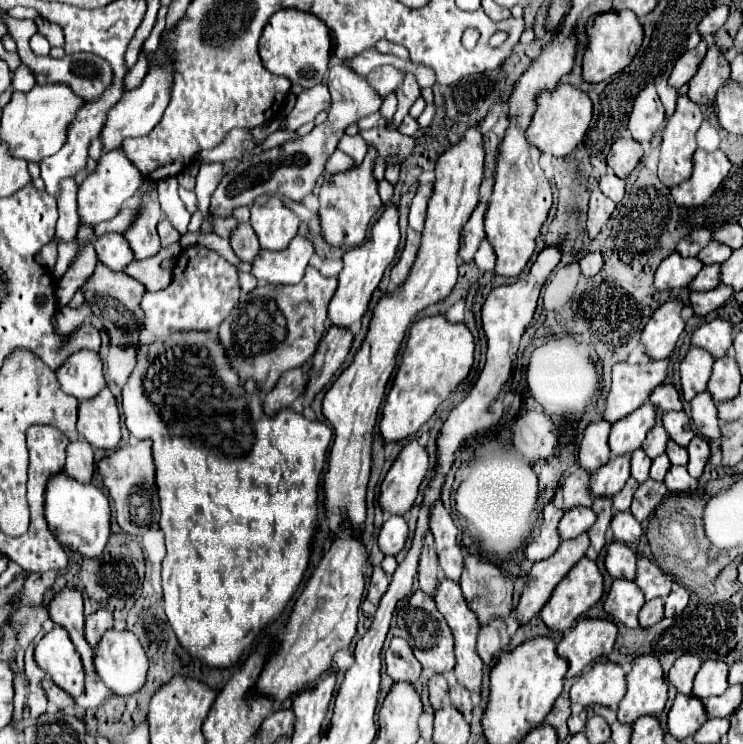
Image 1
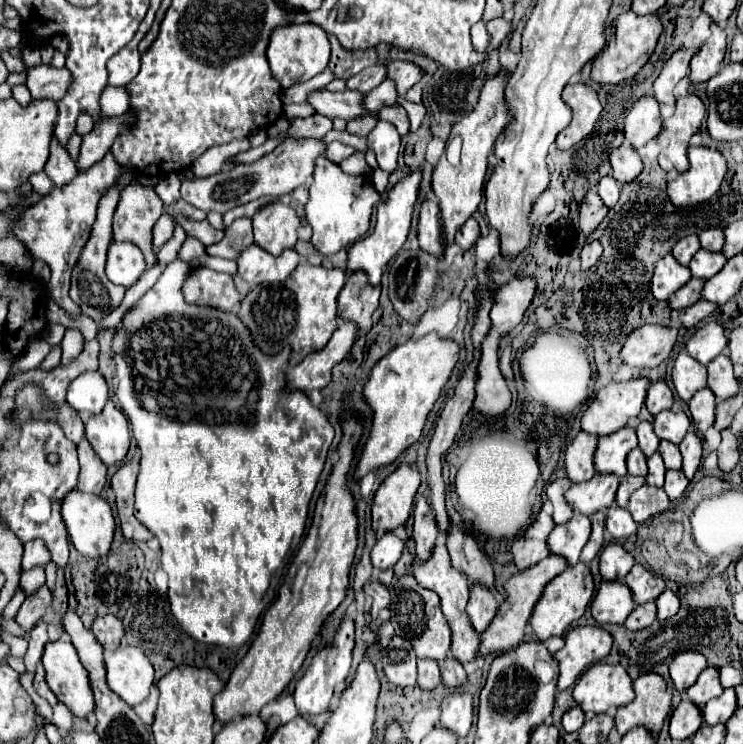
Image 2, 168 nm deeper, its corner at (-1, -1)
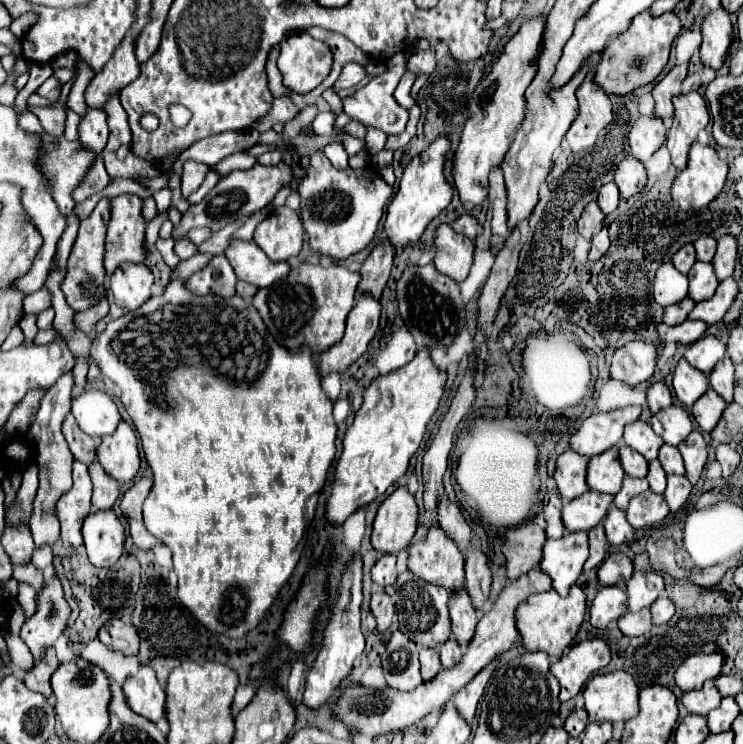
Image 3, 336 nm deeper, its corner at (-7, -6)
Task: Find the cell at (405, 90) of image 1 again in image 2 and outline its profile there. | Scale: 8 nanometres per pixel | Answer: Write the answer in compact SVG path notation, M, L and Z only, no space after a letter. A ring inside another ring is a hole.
M389 62L389 80L395 82L397 94L399 98L403 98L407 94L407 90L417 84L423 78L423 70L419 70L415 64L411 62Z

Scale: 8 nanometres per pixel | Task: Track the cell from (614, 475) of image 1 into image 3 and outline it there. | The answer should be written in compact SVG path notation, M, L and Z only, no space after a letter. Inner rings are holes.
M587 491L581 497L563 503L561 519L565 523L565 533L589 531L591 527L599 525L607 515L611 501L613 501L613 495Z

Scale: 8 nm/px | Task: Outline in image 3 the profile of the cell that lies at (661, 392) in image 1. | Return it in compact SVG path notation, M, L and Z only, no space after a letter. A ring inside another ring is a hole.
M655 381L647 389L647 405L653 413L671 405L671 393L663 381Z

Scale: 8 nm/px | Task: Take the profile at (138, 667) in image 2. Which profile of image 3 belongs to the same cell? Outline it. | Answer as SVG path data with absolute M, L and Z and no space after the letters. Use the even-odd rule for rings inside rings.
M141 667L137 677L131 677L125 681L125 697L127 697L127 703L129 707L157 723L161 717L165 717L165 691L161 689L161 685L157 683L157 677L155 677L155 671L151 667Z

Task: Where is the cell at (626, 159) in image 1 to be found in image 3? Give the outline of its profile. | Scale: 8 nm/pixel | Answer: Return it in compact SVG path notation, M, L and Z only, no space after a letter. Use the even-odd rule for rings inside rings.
M627 157L619 163L617 171L615 171L615 183L619 187L619 195L623 199L637 195L645 183L647 183L647 173L645 173L645 165L633 157Z

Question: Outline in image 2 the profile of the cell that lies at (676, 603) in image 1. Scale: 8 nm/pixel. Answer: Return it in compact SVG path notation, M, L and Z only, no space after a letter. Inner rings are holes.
M665 590L659 598L657 598L657 620L667 620L669 616L675 616L679 610L681 602L679 596L673 590Z

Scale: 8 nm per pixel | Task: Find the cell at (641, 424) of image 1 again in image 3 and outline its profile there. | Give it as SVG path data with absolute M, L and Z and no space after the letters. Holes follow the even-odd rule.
M617 447L605 451L603 455L595 455L587 463L587 487L589 491L615 495L621 489L625 471L617 459Z

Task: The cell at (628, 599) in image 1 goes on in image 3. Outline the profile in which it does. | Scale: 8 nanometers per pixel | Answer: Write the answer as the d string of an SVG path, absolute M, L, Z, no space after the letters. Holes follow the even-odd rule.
M599 587L595 599L589 605L589 623L597 629L605 629L611 621L617 621L627 611L627 593L623 589Z

